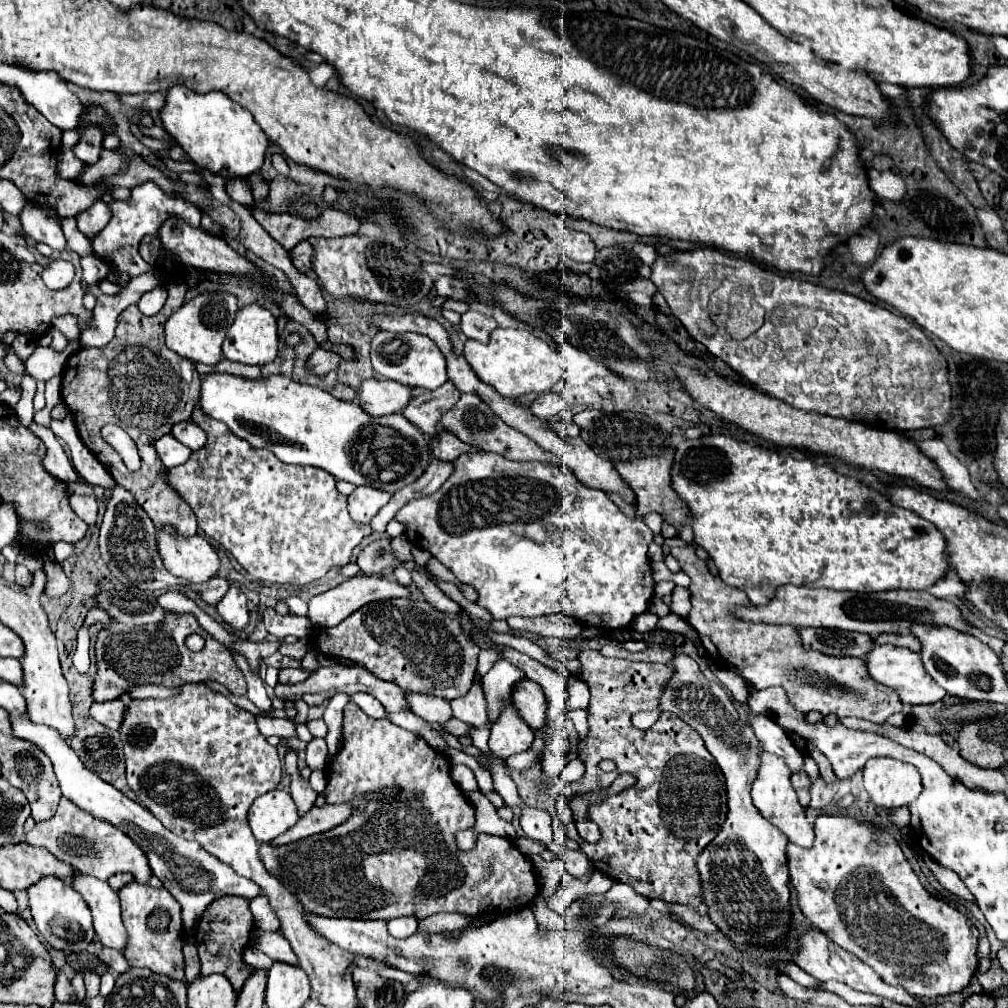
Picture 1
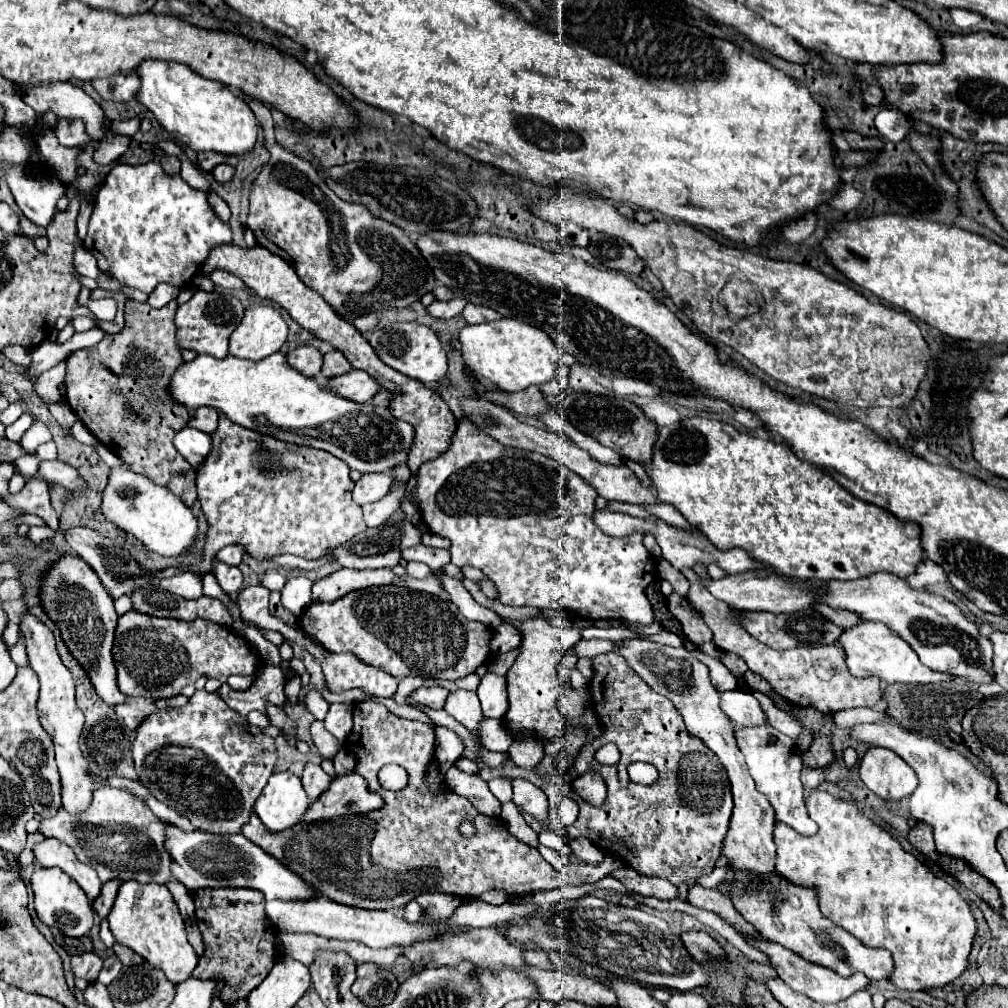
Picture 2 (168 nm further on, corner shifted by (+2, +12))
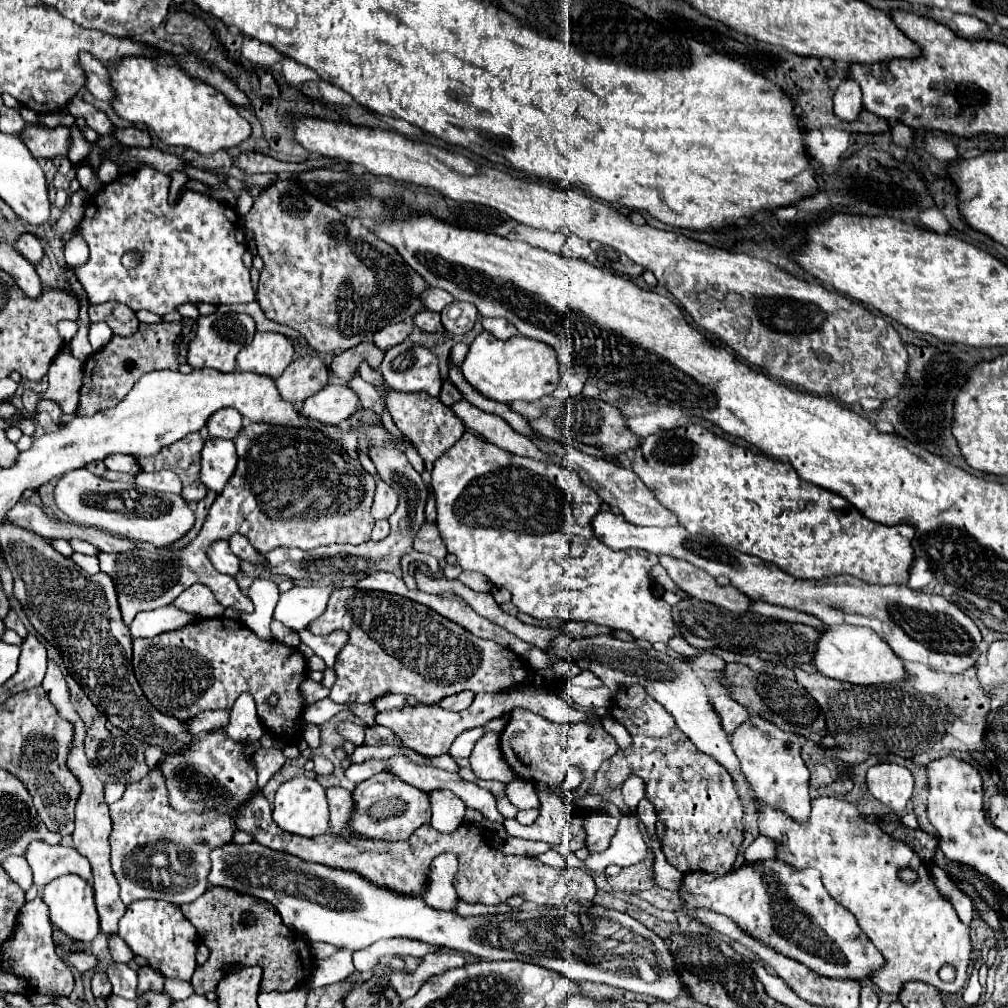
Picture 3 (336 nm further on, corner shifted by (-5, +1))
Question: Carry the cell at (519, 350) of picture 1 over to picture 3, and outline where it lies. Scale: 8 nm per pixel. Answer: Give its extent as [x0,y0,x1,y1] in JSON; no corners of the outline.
[461,331,559,403]

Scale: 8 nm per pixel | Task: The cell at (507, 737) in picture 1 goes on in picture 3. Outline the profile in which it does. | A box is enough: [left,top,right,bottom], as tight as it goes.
[503,785,569,845]

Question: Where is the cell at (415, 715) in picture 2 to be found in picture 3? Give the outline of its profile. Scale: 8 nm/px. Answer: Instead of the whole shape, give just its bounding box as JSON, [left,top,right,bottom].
[351,703,377,725]

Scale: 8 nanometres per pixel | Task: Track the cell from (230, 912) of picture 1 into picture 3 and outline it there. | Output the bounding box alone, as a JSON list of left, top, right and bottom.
[181,887,309,993]

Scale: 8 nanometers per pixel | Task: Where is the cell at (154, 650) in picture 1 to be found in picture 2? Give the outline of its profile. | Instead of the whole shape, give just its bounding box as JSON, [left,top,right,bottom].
[112,612,260,698]

